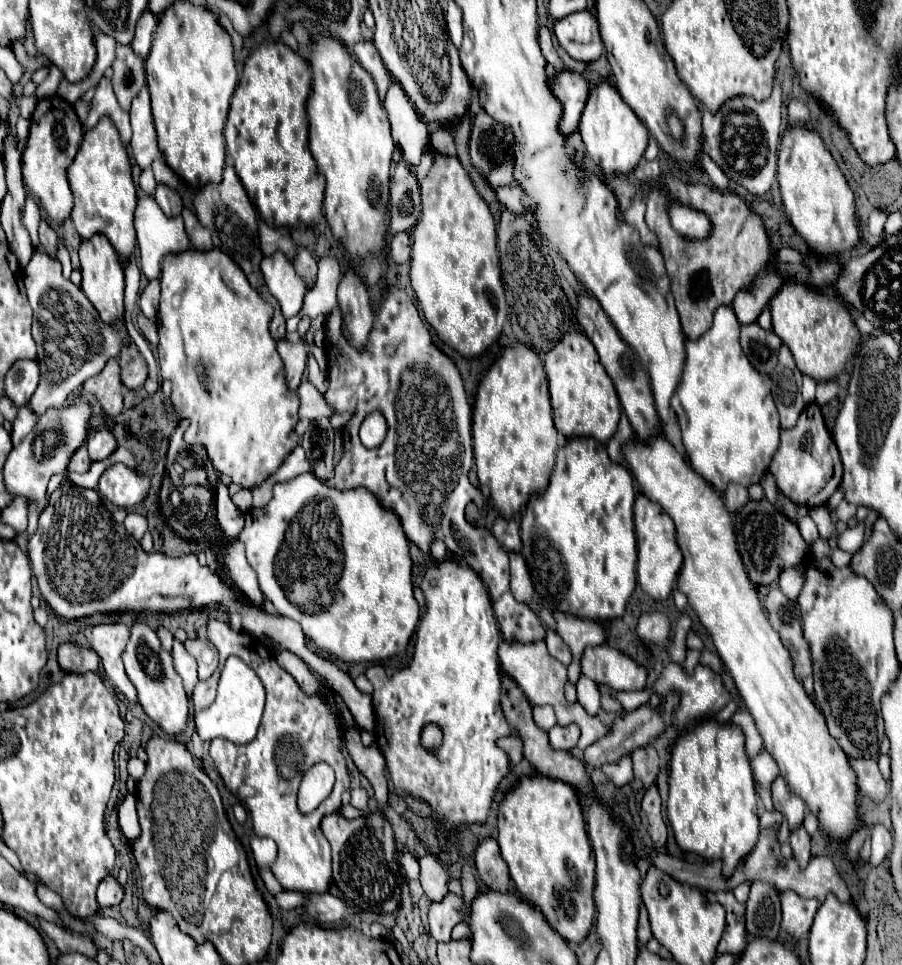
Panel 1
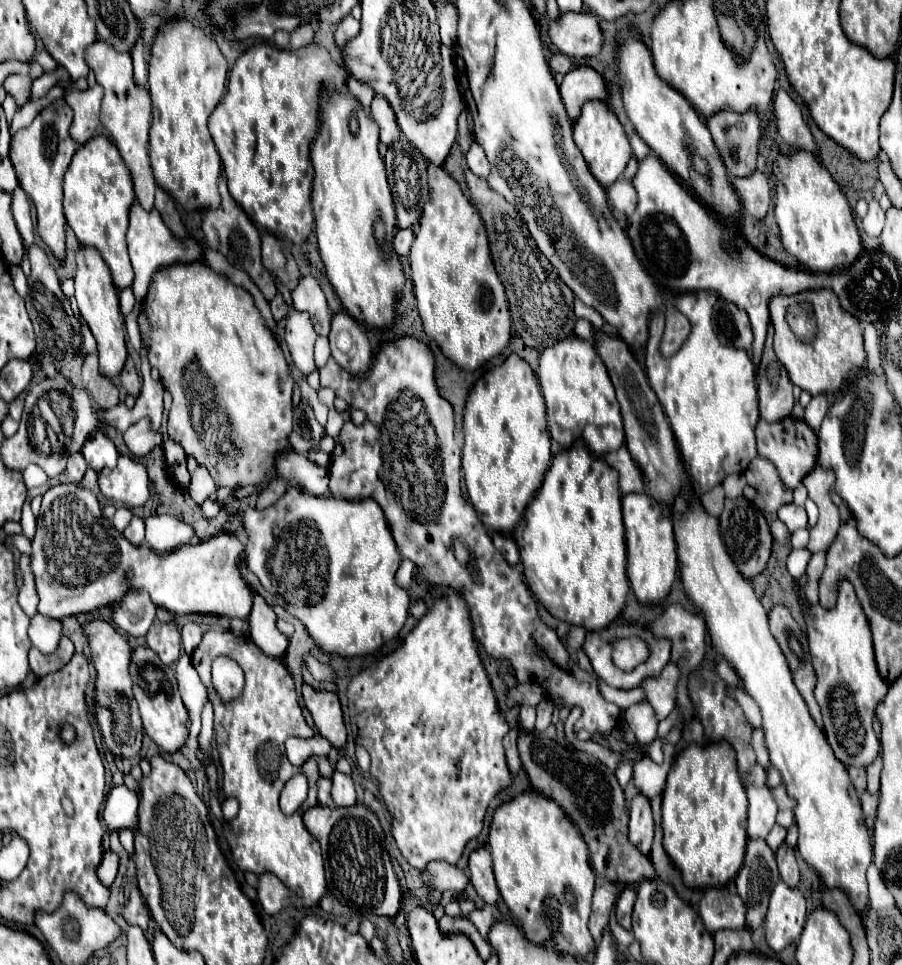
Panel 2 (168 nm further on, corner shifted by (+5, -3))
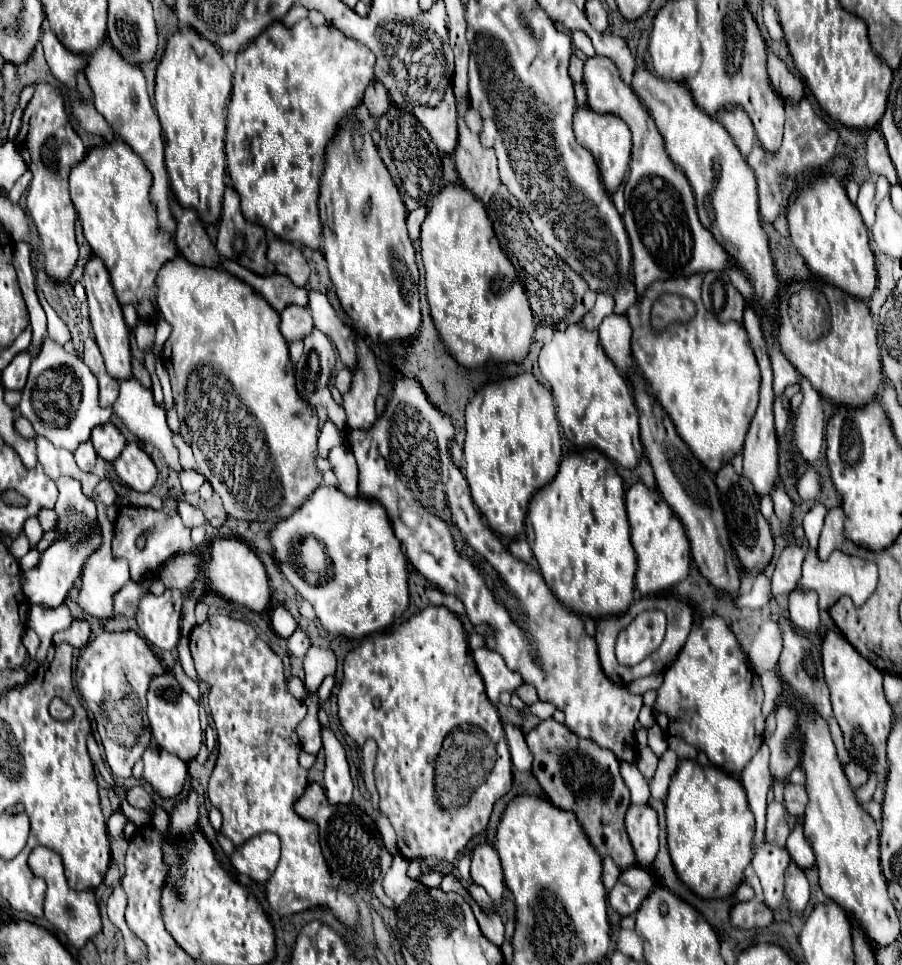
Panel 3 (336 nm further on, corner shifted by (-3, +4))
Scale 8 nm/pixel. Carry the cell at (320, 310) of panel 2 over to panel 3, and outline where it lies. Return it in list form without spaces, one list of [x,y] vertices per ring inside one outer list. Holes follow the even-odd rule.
[[[308,290],[308,296],[310,296],[308,308],[312,310],[312,316],[316,320],[316,328],[330,338],[332,346],[338,350],[346,368],[354,368],[356,366],[356,348],[354,348],[356,334],[354,334],[354,330],[350,330],[338,318],[338,314],[334,312],[334,308],[324,292]]]

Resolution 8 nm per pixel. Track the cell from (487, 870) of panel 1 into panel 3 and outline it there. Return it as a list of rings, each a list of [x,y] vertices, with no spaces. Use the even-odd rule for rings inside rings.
[[[478,844],[472,852],[472,882],[482,886],[492,900],[500,900],[504,892],[500,858],[494,846]]]

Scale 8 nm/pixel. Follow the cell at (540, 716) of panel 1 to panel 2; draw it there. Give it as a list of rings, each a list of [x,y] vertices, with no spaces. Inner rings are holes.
[[[520,707],[518,711],[518,723],[520,723],[520,729],[526,729],[526,731],[532,731],[534,729],[534,707]]]

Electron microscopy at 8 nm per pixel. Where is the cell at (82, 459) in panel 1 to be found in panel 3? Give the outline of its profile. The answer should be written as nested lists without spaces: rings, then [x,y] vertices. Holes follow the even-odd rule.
[[[84,442],[76,448],[74,452],[74,458],[76,458],[76,464],[80,466],[80,470],[84,472],[92,472],[94,468],[94,462],[96,462],[96,452],[94,452],[94,446],[92,442]]]

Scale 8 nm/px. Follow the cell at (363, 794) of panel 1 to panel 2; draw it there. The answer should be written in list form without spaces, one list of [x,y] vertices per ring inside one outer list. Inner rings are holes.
[[[342,771],[332,773],[332,801],[338,807],[352,807],[356,803],[356,789],[352,775]]]

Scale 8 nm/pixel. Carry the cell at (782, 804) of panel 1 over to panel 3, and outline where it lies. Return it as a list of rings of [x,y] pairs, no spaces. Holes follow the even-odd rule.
[[[788,782],[786,790],[784,790],[784,804],[786,804],[788,814],[792,814],[792,816],[804,816],[804,808],[808,804],[808,796],[806,796],[804,786]]]

